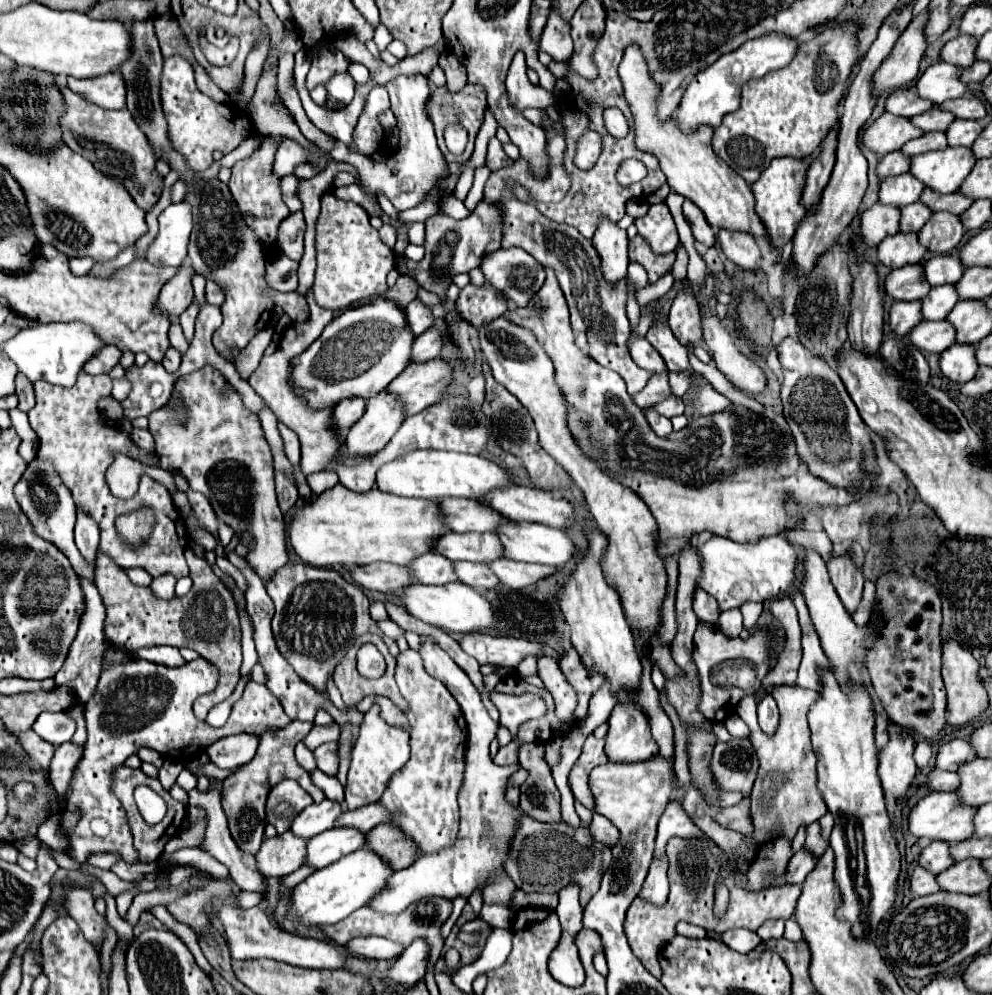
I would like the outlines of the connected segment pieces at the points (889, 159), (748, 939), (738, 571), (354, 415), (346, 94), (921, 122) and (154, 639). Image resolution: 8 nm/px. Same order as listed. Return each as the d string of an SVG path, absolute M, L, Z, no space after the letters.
M901 152L885 154L881 158L881 162L877 164L877 176L881 180L885 180L887 176L899 176L899 174L905 174L905 172L909 172L909 158L903 156Z
M745 928L727 930L727 932L721 934L721 940L723 940L729 948L733 948L733 950L737 950L737 952L741 952L741 954L751 952L751 950L761 942L761 938L759 938L755 932L745 930Z
M713 536L701 548L699 556L703 560L703 574L699 586L717 598L721 610L739 608L743 602L765 602L775 600L795 584L795 564L797 552L783 536L767 536L757 544L741 544L729 538Z
M349 398L349 400L339 402L335 406L333 424L345 436L345 432L363 416L363 412L365 412L365 400L363 398Z
M345 72L345 74L335 74L325 82L325 88L329 92L329 96L333 96L337 102L341 104L349 104L355 96L355 82L353 78Z
M935 108L911 118L911 122L913 122L917 128L921 128L923 132L931 132L931 130L941 130L941 132L945 132L947 126L949 126L953 120L955 120L953 114L941 112L941 110L935 110Z
M188 547L184 552L189 564L189 574L193 578L191 592L185 596L173 596L171 600L161 600L153 594L151 588L135 586L123 568L119 568L109 556L97 554L97 572L95 572L95 586L103 598L107 608L105 618L105 638L115 644L117 648L135 652L145 646L187 646L195 650L205 660L213 662L221 668L219 688L213 694L206 694L197 698L193 705L193 712L197 718L204 720L210 709L229 698L239 682L239 668L241 668L241 644L239 644L239 620L235 610L235 600L221 582L219 576L213 574L211 566L197 558L194 551Z

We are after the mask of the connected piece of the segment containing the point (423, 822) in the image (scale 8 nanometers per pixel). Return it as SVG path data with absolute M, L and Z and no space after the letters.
M413 648L399 654L395 680L403 698L409 702L407 718L413 728L411 758L393 774L379 802L393 814L391 822L401 826L417 842L421 854L429 854L453 844L459 832L457 792L463 784L467 722L455 698L439 680L433 680L425 672L421 656Z

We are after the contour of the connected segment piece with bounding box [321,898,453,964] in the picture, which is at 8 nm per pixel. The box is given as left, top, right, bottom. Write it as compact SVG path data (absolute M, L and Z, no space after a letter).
M423 898L415 904L409 904L405 912L401 914L379 914L373 912L373 908L361 908L357 912L353 912L349 918L341 920L339 924L333 926L321 926L321 930L335 940L337 944L347 944L349 940L357 938L357 936L383 936L389 938L393 942L399 942L403 946L409 946L415 938L425 938L431 944L431 964L437 962L439 952L443 948L443 938L441 938L441 926L447 922L447 918L451 916L453 910L453 902L445 900L445 898Z

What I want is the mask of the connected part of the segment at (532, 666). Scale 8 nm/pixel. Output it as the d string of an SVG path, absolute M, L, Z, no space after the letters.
M527 656L521 664L519 664L519 672L517 672L521 678L527 678L527 676L533 676L537 674L537 658L535 656Z

